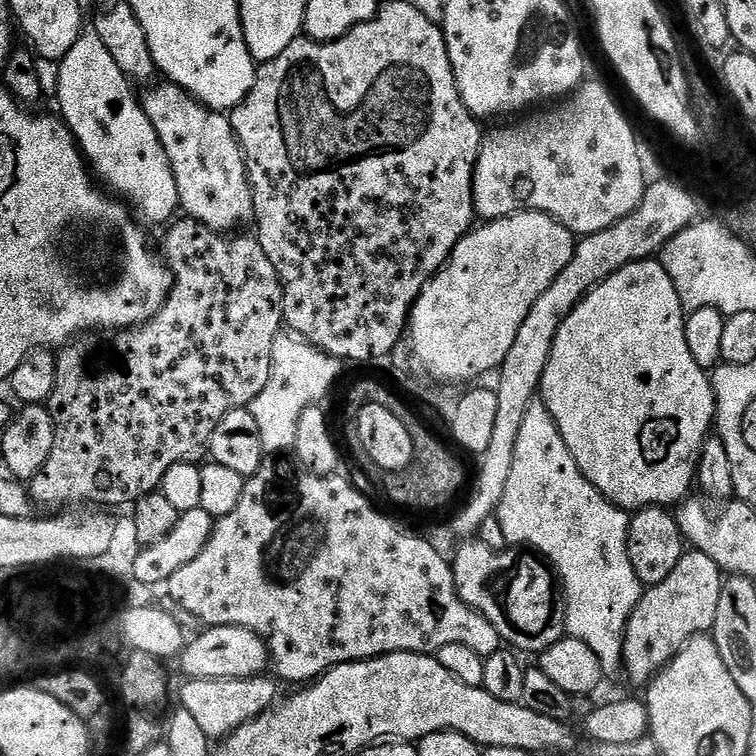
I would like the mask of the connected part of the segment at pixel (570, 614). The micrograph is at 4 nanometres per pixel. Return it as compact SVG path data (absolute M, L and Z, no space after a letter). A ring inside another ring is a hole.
M543 399L533 400L530 410L526 410L498 518L509 545L535 550L554 569L566 597L567 635L586 642L598 654L605 677L619 677L624 631L642 595L642 585L634 566L630 566L628 553L630 516L611 504L582 474Z

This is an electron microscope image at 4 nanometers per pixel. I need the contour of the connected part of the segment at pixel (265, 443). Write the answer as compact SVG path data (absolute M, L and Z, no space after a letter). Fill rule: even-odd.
M281 334L274 342L274 358L270 370L270 382L266 382L266 390L254 398L250 410L254 414L254 422L258 422L258 434L262 434L262 446L265 453L284 452L295 449L296 435L298 434L298 418L311 404L320 404L323 396L336 384L340 376L341 361L335 360L330 354L326 354L321 348L309 344L307 340L297 338L292 334Z

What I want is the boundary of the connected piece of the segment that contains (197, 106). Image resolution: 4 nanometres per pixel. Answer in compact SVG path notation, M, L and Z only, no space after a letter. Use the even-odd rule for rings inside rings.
M171 82L157 83L142 96L142 105L146 117L153 123L166 156L172 163L174 179L177 183L179 207L188 212L193 220L210 226L216 232L225 234L235 233L244 223L253 219L252 215L252 187L248 181L248 167L244 161L244 152L232 129L232 121L223 112L214 112L205 104L193 98L189 92Z

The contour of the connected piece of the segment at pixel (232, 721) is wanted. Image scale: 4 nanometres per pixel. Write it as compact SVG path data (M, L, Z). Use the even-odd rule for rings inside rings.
M252 677L248 680L188 680L180 690L179 703L197 719L209 739L221 740L275 705L278 686L271 677L266 677Z

